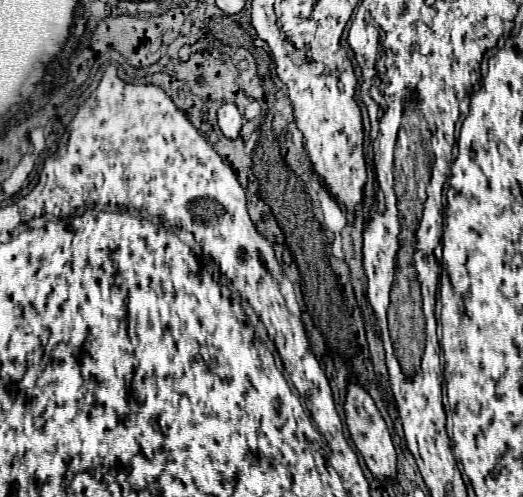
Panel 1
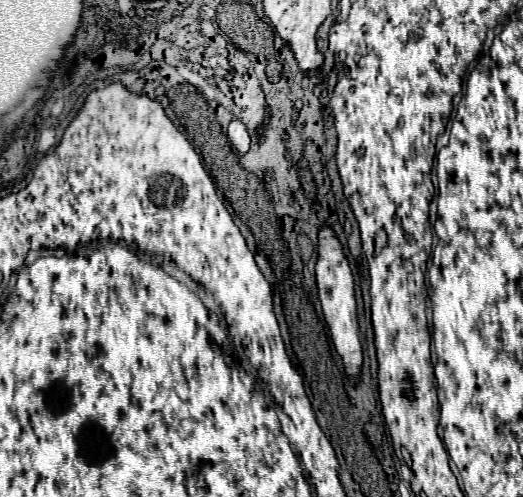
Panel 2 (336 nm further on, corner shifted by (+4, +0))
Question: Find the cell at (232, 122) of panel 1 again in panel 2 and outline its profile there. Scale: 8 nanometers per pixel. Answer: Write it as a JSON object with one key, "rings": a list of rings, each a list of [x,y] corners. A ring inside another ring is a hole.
{"rings":[[[232,119],[230,125],[228,125],[228,139],[230,139],[230,145],[236,153],[244,155],[248,149],[250,149],[250,137],[248,137],[248,131],[244,127],[242,121],[238,119]]]}

